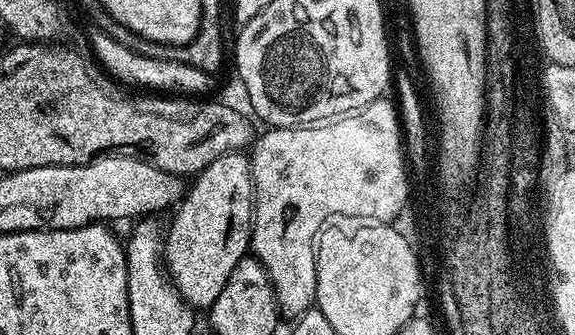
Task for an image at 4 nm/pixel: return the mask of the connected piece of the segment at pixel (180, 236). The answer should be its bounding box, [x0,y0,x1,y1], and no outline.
[164,152,254,308]

